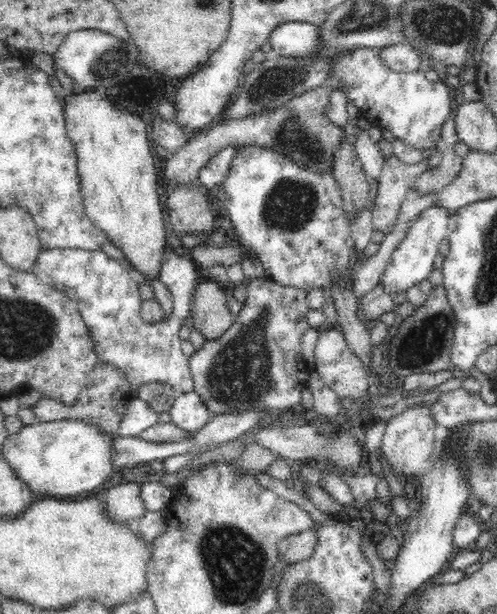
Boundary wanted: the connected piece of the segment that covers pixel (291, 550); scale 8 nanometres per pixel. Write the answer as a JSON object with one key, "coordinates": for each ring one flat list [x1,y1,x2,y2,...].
{"coordinates":[[313,527,280,540,277,550,280,558,290,565,309,560,314,555,317,543,318,532]]}

